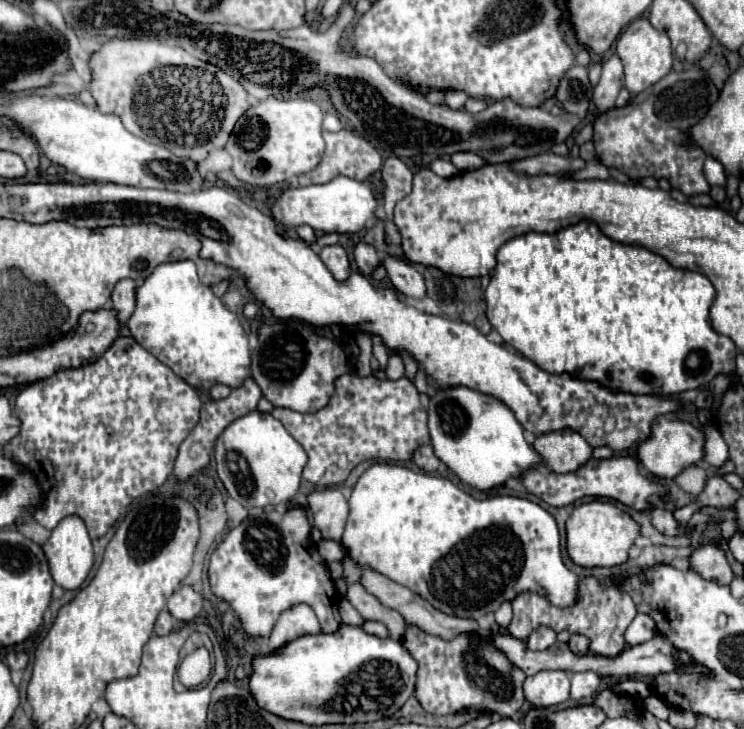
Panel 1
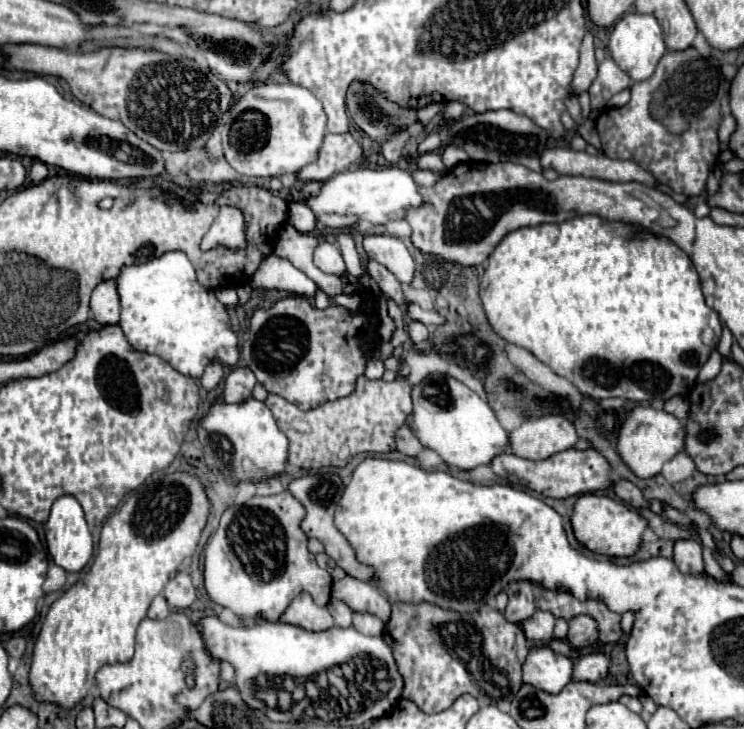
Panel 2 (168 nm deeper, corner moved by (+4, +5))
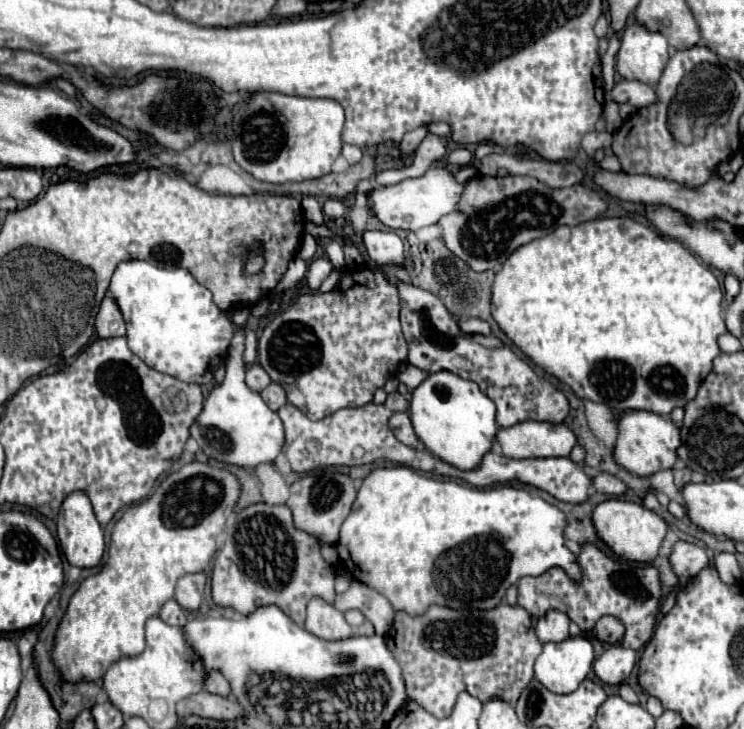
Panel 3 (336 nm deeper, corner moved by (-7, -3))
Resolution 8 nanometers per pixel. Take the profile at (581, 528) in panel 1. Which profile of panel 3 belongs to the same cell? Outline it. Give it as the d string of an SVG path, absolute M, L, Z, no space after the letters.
M607 499L599 503L593 511L593 525L597 537L619 557L637 563L651 563L657 557L659 545L667 533L667 523L653 511L643 505L623 501L623 499Z

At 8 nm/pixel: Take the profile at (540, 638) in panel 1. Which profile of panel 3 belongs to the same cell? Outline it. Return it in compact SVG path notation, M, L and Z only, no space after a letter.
M549 611L537 621L535 633L541 643L559 643L569 637L569 619L561 611Z

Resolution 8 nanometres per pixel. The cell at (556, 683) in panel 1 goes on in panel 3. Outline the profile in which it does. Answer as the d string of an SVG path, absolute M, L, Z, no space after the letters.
M587 637L547 643L535 661L535 679L553 693L571 693L589 675L593 657L593 647Z

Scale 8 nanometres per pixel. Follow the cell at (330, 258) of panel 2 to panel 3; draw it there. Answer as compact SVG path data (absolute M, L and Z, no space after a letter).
M327 257L315 259L315 261L311 263L309 271L307 271L307 283L309 283L309 287L311 287L311 289L319 289L319 285L329 277L329 273L331 273L333 269L335 269L335 267L333 267L333 263L331 263Z

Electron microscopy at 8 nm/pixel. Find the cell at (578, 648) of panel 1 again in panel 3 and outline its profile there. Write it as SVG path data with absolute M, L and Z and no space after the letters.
M601 617L595 623L595 627L591 629L591 635L595 635L601 643L609 643L609 645L619 643L623 633L625 633L623 625L617 619L613 619L613 617Z

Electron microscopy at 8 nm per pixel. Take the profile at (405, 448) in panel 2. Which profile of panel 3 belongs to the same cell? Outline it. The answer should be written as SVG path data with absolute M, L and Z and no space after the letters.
M395 413L395 415L389 419L389 425L391 425L395 437L397 437L403 445L407 445L407 447L411 447L411 449L417 449L417 447L419 447L419 439L417 439L417 435L415 435L415 431L413 431L413 425L411 425L411 419L409 419L407 413Z

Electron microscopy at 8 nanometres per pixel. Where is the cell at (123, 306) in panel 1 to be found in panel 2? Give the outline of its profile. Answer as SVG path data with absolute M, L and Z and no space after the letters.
M102 281L92 291L90 311L94 313L94 319L100 325L114 325L120 319L120 297L116 295L116 283L114 281Z

